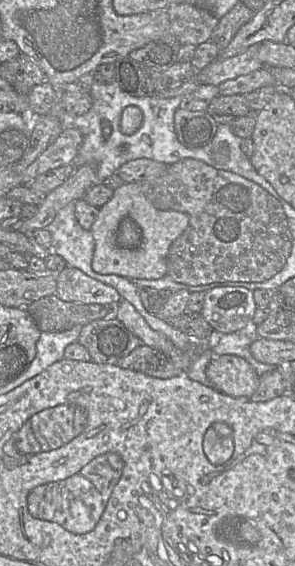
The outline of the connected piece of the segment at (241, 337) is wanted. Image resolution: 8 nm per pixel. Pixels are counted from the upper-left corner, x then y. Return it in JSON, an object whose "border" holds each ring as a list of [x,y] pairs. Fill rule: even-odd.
{"border":[[[252,329],[237,331],[231,334],[213,333],[208,338],[208,349],[215,355],[236,355],[245,359],[258,376],[275,369],[277,366],[257,361],[250,353],[250,345],[255,339]]]}

